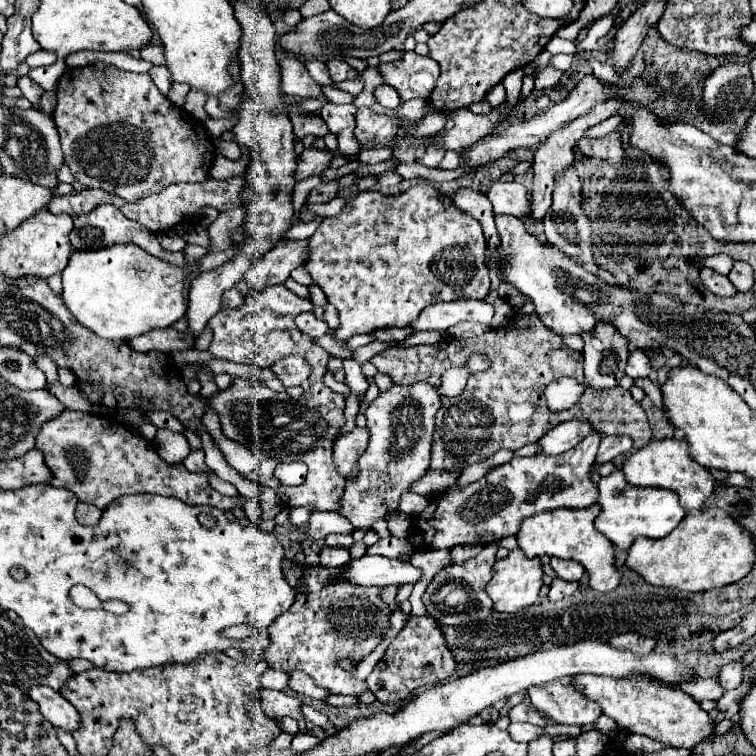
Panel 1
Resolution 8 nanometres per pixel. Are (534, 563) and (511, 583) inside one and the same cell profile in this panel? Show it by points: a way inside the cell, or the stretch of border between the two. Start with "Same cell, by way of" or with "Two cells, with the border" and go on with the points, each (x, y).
Same cell, by way of (526, 576)

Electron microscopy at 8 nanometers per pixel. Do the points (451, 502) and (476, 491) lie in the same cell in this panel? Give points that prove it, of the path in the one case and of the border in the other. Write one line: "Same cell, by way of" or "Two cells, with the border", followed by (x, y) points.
Same cell, by way of (463, 498)

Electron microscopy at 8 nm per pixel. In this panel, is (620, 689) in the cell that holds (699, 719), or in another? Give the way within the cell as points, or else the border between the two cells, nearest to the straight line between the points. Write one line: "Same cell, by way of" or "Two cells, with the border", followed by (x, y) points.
Same cell, by way of (640, 702)

